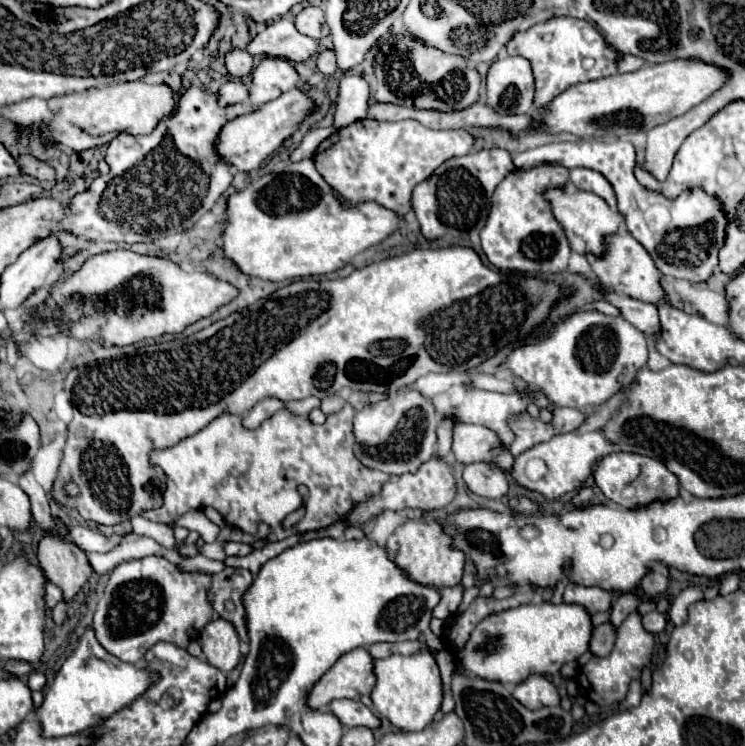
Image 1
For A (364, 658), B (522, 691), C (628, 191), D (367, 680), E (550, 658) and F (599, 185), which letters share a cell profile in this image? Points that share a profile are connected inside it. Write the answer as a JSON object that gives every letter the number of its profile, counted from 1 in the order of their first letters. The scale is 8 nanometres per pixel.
{"A":1,"B":2,"C":3,"D":1,"E":4,"F":5}

